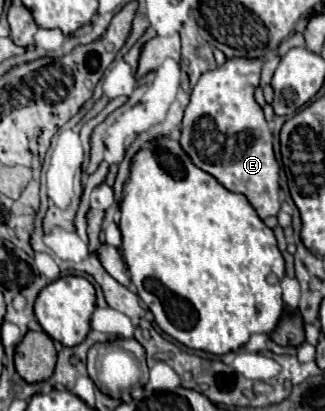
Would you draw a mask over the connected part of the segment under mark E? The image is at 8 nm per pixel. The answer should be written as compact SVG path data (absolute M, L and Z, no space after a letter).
M228 59L222 67L204 73L184 111L180 145L198 169L210 173L228 191L246 195L258 217L266 219L280 211L280 167L272 149L272 133L262 107L254 99L254 89L260 83L260 69L262 61L258 59Z

